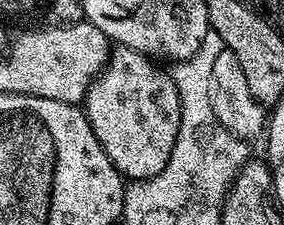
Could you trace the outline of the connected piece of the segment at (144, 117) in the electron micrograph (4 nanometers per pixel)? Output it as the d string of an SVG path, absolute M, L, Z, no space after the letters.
M113 46L108 63L100 71L100 75L90 85L82 110L88 116L88 124L92 126L94 137L102 145L109 161L115 165L121 176L128 181L153 179L160 175L162 169L172 156L172 150L180 128L180 98L171 74L167 70L159 71L151 58L130 47Z

